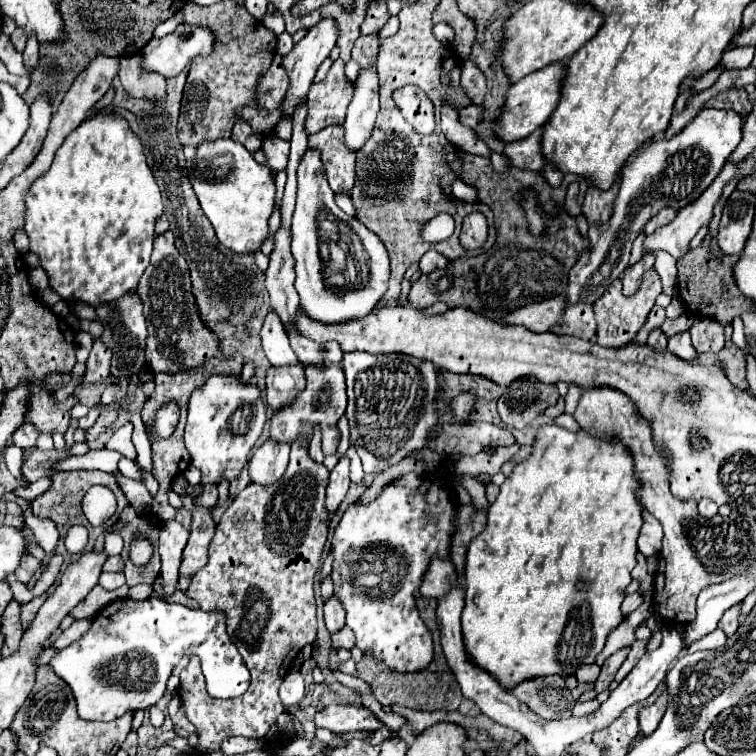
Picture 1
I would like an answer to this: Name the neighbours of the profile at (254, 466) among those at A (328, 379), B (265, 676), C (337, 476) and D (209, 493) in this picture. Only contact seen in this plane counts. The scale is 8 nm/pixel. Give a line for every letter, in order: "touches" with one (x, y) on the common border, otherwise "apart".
A: touches (278, 440)
B: touches (280, 476)
C: apart
D: apart

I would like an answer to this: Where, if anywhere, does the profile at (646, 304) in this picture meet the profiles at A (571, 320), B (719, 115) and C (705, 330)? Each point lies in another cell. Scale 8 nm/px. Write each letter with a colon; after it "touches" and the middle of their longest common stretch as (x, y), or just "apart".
A: touches (594, 319)
B: touches (605, 290)
C: apart

